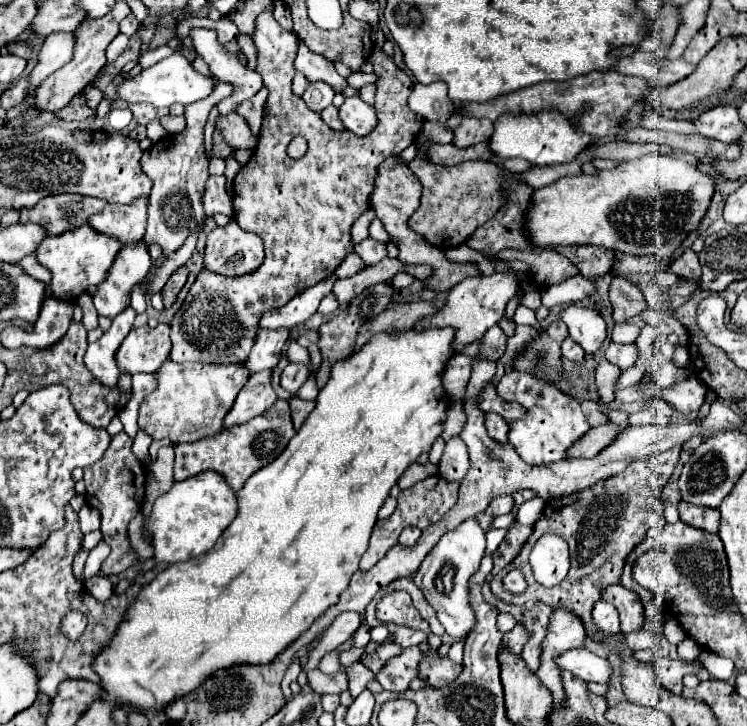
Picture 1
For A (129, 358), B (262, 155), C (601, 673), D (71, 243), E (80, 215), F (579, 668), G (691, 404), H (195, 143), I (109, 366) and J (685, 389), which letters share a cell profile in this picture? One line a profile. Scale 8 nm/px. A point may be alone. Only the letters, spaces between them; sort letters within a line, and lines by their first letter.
A
B
C F
D
E
G J
H
I

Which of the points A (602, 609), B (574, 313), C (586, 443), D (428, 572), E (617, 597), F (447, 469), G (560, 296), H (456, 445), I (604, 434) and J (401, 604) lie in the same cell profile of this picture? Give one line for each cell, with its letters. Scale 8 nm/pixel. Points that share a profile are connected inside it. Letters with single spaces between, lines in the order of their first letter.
A
B
C I
D
E
F H
G
J

